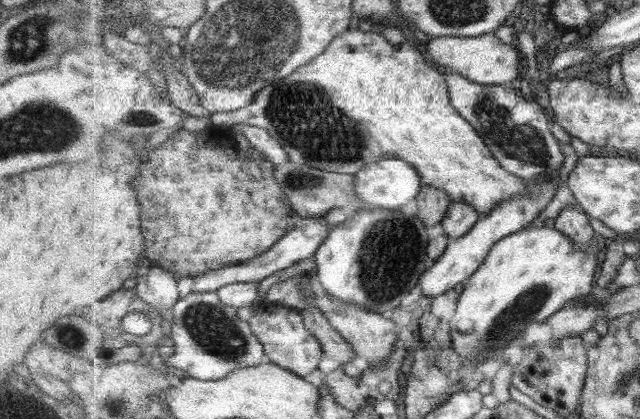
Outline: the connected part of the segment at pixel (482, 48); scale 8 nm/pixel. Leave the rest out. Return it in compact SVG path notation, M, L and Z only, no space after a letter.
M494 33L475 37L432 37L427 42L427 54L444 72L461 74L478 85L500 85L519 76L521 56L515 42L505 43Z

